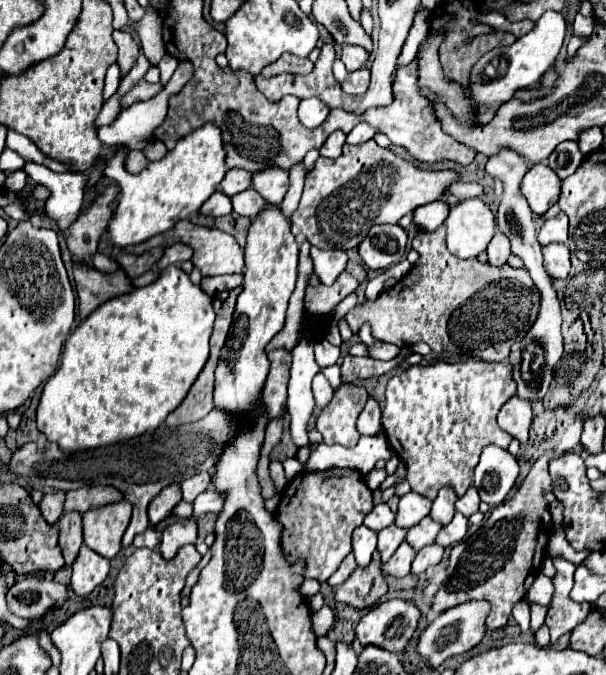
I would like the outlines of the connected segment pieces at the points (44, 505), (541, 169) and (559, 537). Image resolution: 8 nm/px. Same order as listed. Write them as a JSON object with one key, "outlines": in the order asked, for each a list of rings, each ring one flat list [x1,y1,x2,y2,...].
{"outlines":[[[56,491,56,493,44,495,44,499,40,503,40,511,42,511,44,519,48,521,48,525,54,525,64,511,64,493]],[[544,163,534,165,522,179,522,195,536,215,546,213,558,203,562,179]],[[556,529,556,531,552,533,550,541,548,541,548,555,550,555,550,557,566,557,566,559,570,559,574,565,578,565,578,563,582,563,582,561,586,559,588,551,584,551,584,553,574,551,574,549,570,547,570,543,566,541,564,531,562,531,562,529]]]}

